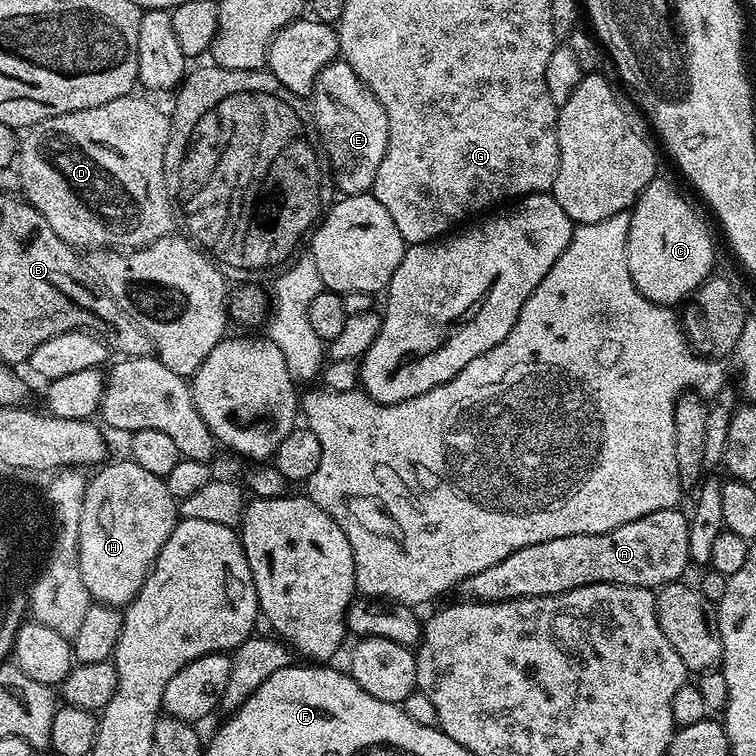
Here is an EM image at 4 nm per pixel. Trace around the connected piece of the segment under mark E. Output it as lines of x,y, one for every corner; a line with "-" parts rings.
337,58
318,74
316,84
310,93
310,111
316,124
316,132
320,136
320,143
328,154
328,161
332,167
332,181
337,189
344,196
363,196
371,193
378,166
382,166
382,158
388,145
388,123
386,110
382,110
382,102
374,98
374,94
365,86
362,78
358,78
358,74
350,70
343,58

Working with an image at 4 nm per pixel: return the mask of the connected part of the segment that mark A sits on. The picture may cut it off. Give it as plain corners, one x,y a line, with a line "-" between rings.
667,508
666,510
652,511
648,515
644,515
642,518
636,519
634,522
624,523
620,527
616,527
608,533
598,533
594,535
572,535
556,538
554,540
544,541
538,544
532,544
526,546
516,552
510,554
510,556
504,558
504,560
496,563
494,566
487,567
486,570
480,571
478,574
471,576
468,579
464,579
458,586
459,591
463,591
467,596
467,599
481,602
481,603
496,603
502,600
515,600
522,597
534,597
534,596
553,596
556,593
568,592
571,589
581,588
584,585
592,584
624,584
638,586
639,588
651,588
657,589
665,586
666,584
675,583
679,581
686,568
691,565
689,558
689,524
688,516
685,513
680,512
681,509

